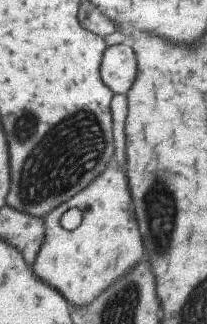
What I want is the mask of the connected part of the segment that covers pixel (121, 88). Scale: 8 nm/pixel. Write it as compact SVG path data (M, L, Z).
M129 43L106 47L99 62L101 81L114 95L125 95L135 77L135 56Z

